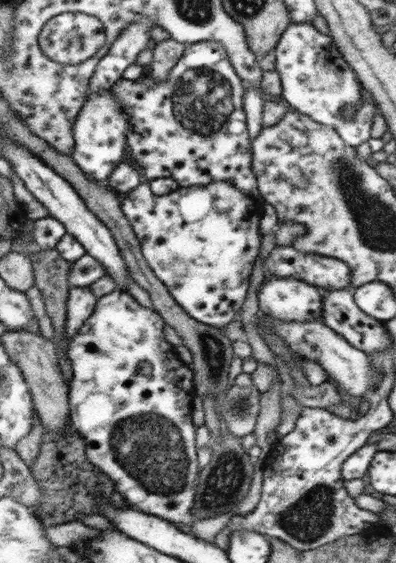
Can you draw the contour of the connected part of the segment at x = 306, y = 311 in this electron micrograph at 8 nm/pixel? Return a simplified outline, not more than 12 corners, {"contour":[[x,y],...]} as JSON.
{"contour":[[273,277],[258,291],[260,312],[280,320],[321,319],[320,290]]}

